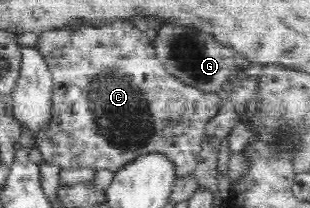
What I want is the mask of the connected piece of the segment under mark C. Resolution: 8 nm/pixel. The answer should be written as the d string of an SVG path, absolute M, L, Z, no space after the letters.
M117 21L111 24L103 26L69 26L67 29L62 30L47 30L42 32L38 36L37 42L35 42L36 50L44 57L48 70L52 75L54 90L52 94L52 106L51 111L51 126L47 126L47 130L41 130L39 132L39 138L37 141L47 142L35 142L36 147L42 154L42 159L47 164L53 164L60 170L75 170L75 168L94 168L95 170L112 170L117 172L119 168L123 168L125 164L133 162L135 158L139 158L140 155L149 154L149 152L158 152L159 154L165 154L167 158L175 165L175 176L181 178L181 176L191 176L195 174L195 168L197 168L197 162L199 162L199 152L202 150L201 144L204 142L204 134L207 124L210 122L217 112L219 112L220 98L217 94L209 94L201 90L197 90L193 86L187 86L186 83L179 82L179 79L175 78L170 72L167 72L167 68L163 67L163 63L159 61L158 56L155 55L155 48L153 42L149 41L149 38L145 33L134 28L130 22Z

